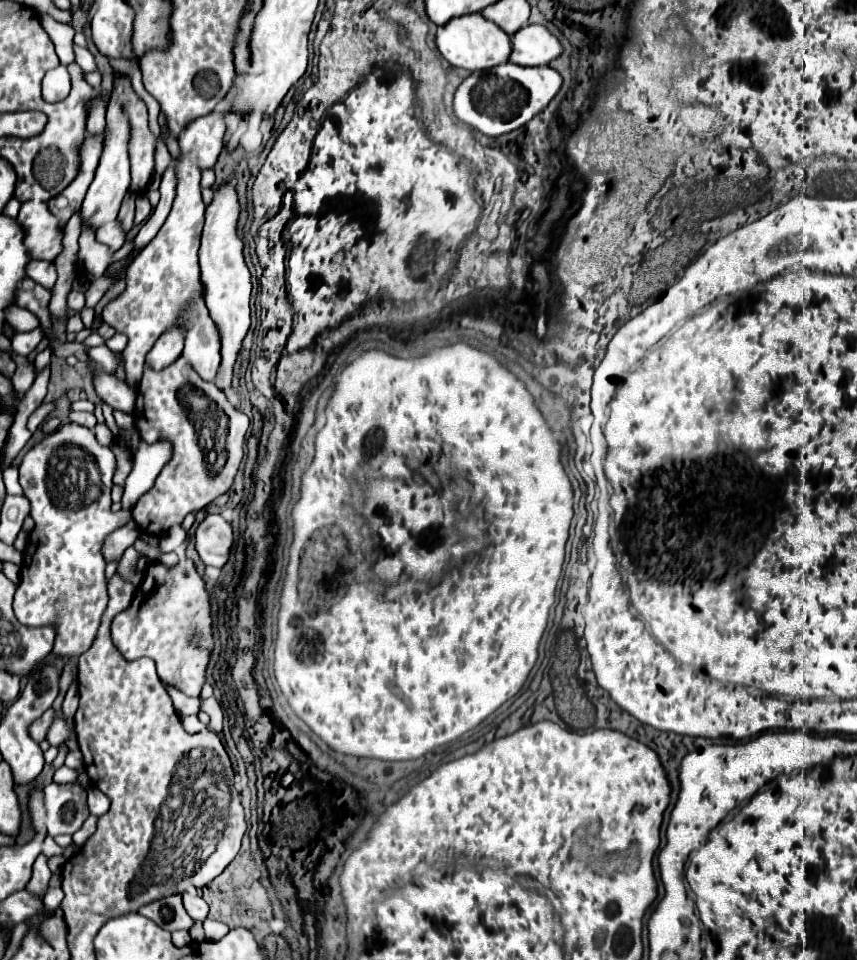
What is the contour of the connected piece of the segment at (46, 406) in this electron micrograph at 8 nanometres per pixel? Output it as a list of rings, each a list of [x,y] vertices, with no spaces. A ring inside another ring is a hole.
[[[52,402],[41,404],[40,407],[28,418],[27,428],[34,433],[39,425],[42,425],[53,409],[55,409],[55,405]]]

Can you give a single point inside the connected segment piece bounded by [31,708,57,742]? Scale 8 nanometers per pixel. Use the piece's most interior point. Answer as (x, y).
(39, 730)

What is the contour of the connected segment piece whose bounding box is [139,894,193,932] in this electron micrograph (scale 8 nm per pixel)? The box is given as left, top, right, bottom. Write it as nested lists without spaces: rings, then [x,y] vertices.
[[[167,896],[161,900],[155,900],[147,906],[143,906],[139,910],[141,916],[153,920],[155,924],[159,924],[163,930],[175,932],[175,930],[189,930],[193,920],[189,918],[189,914],[183,908],[181,896]]]

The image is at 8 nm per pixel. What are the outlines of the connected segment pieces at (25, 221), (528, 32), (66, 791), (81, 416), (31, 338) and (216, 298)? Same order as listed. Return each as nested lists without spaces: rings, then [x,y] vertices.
[[[25,202],[17,220],[27,234],[25,242],[35,260],[53,262],[63,252],[65,230],[57,216],[51,214],[47,202]]]
[[[527,24],[511,40],[513,52],[511,62],[519,66],[549,66],[563,54],[561,40],[551,34],[545,26]]]
[[[51,784],[45,788],[47,834],[75,834],[89,816],[87,792],[79,784]]]
[[[71,412],[69,418],[71,418],[71,422],[77,422],[77,424],[87,426],[87,428],[93,428],[97,424],[97,418],[93,412]]]
[[[35,328],[31,332],[15,332],[13,338],[11,338],[11,348],[17,356],[27,356],[39,346],[41,340],[43,340],[41,328]]]
[[[235,178],[225,180],[219,188],[215,188],[213,200],[205,208],[205,228],[201,236],[199,264],[201,264],[201,280],[205,284],[205,304],[207,310],[217,324],[221,338],[221,372],[215,380],[215,386],[223,392],[231,390],[233,368],[237,356],[241,352],[243,340],[251,326],[249,318],[249,298],[251,298],[251,276],[243,258],[243,242],[237,234],[241,204],[235,188]]]

